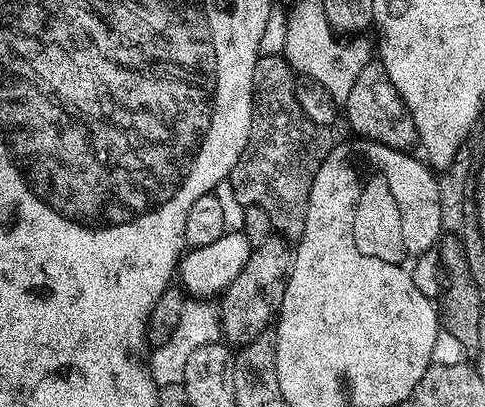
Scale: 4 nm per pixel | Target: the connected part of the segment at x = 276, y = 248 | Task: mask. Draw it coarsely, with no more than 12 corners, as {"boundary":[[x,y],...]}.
{"boundary":[[275,235],[217,305],[221,337],[247,345],[272,328],[293,253]]}

